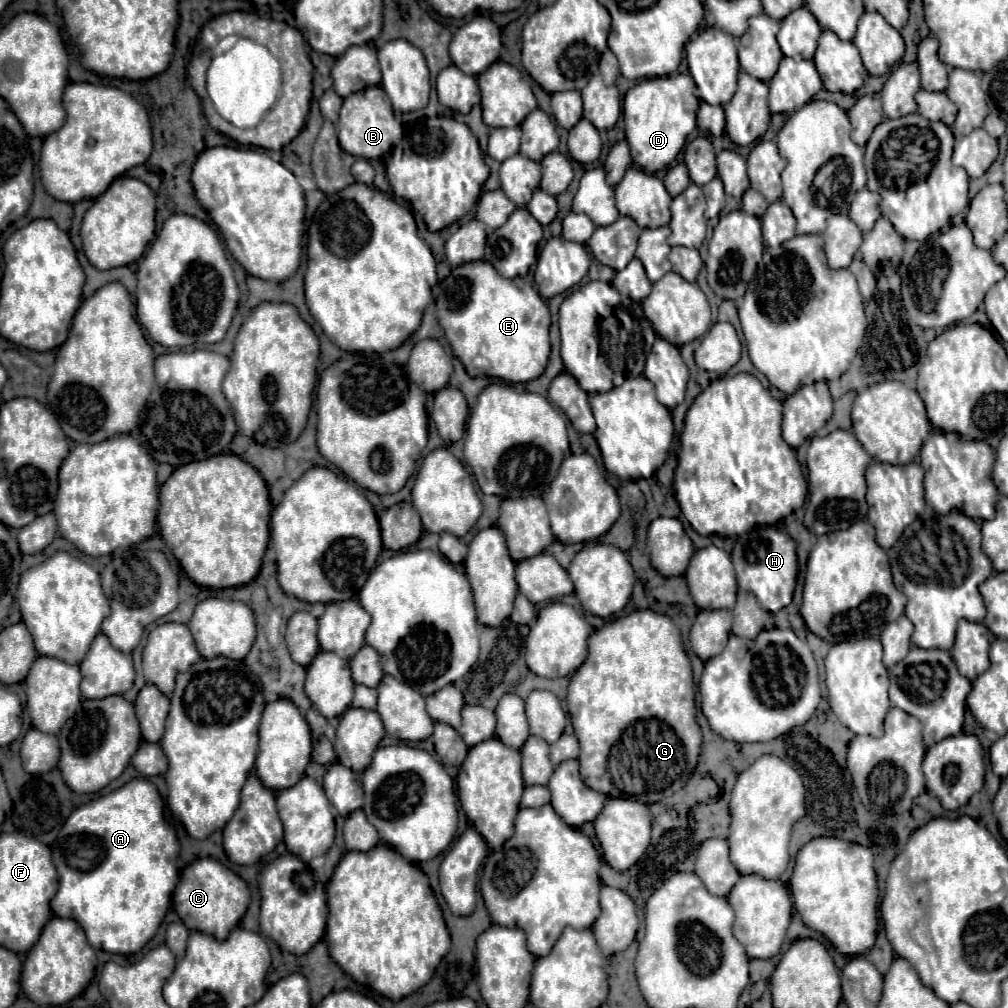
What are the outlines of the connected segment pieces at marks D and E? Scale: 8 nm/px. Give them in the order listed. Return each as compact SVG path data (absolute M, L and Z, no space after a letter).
M690 74L652 77L634 85L624 95L624 127L626 141L632 149L632 159L648 173L670 165L684 147L686 137L696 129L696 111L700 99L696 97L696 83Z
M472 261L460 267L454 267L450 277L440 283L440 293L436 297L438 321L446 333L446 339L454 351L454 355L462 361L468 375L484 373L490 377L500 377L512 383L526 383L544 373L550 355L550 311L546 301L538 295L538 291L524 281L522 277L506 279L502 277L488 261Z

